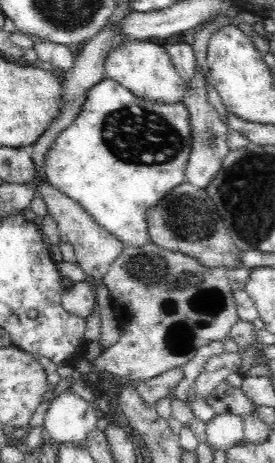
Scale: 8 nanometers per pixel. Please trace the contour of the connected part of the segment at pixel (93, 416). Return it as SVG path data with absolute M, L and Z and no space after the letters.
M73 391L61 393L53 403L45 418L44 428L51 440L77 442L85 445L87 437L99 428L102 418L95 403L79 399Z

